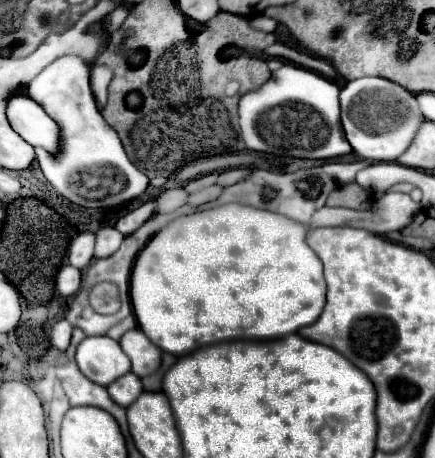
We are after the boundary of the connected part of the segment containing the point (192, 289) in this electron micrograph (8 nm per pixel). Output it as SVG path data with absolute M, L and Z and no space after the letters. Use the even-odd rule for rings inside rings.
M387 192L367 212L325 206L311 216L309 224L237 202L179 216L159 230L159 234L147 242L135 260L131 272L131 304L135 318L155 346L175 356L185 356L205 344L235 338L271 340L293 334L299 328L313 324L321 316L326 303L323 264L313 250L303 250L309 230L315 226L353 226L371 230L375 234L387 234L393 230L403 230L417 212L419 206L409 194Z

